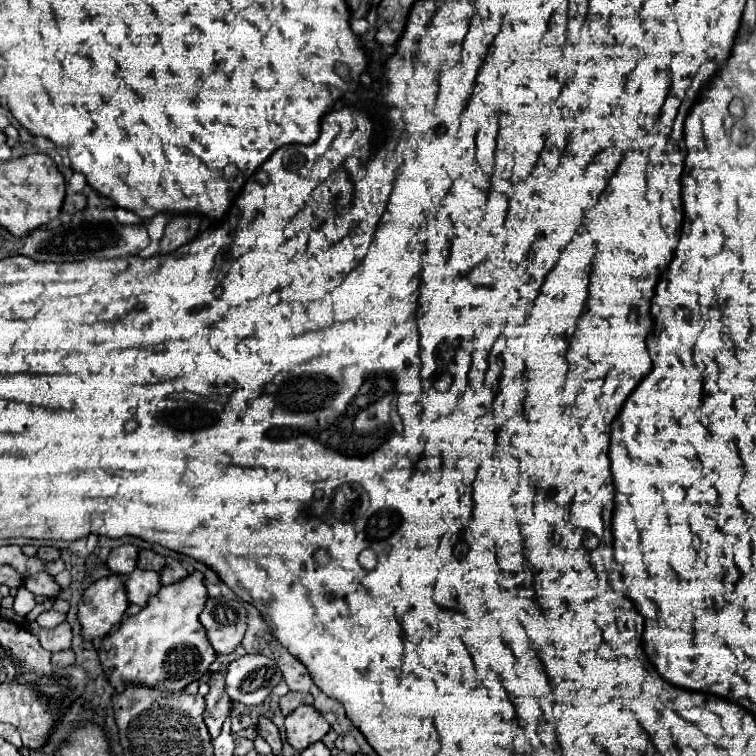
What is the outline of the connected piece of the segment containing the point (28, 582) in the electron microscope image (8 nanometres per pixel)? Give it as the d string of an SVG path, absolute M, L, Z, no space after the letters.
M40 572L40 574L32 574L24 580L24 586L28 590L32 590L34 594L42 594L42 596L50 596L50 598L56 598L58 592L60 592L60 586L54 582L54 578L46 572Z

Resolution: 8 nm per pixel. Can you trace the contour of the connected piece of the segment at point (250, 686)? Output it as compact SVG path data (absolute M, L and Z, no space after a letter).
M244 654L230 662L226 672L226 694L248 706L262 704L282 680L276 660Z

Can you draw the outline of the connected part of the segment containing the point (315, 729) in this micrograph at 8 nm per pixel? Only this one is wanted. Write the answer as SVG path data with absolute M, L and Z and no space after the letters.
M302 704L294 712L290 712L286 716L284 728L286 728L286 740L298 752L322 740L322 736L330 732L330 724L326 722L326 718L314 706L308 706L308 704Z

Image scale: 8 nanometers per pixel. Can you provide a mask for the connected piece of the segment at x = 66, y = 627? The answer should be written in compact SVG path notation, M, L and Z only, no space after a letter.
M36 622L28 624L28 630L32 630L38 638L40 644L48 650L48 652L62 652L62 650L70 650L70 640L72 640L72 630L68 622L62 622L60 626L52 628L52 630L42 630L38 628Z

